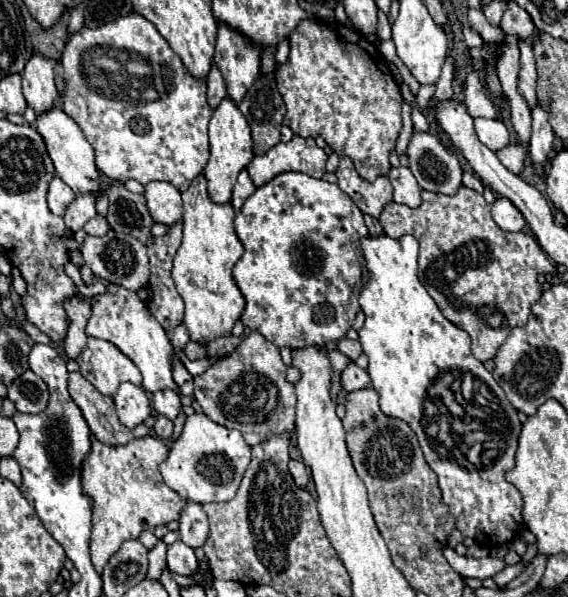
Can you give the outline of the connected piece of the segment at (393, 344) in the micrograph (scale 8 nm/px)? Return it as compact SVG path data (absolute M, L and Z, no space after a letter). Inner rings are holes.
M381 235L379 239L369 237L361 239L361 249L371 277L359 295L359 305L365 311L365 325L359 331L359 341L365 355L369 357L367 371L373 389L379 393L381 411L387 417L405 421L417 435L427 465L439 477L439 489L443 493L441 501L455 517L455 527L465 537L473 537L483 547L495 549L507 545L515 533L521 535L525 531L523 495L515 485L505 479L505 473L515 467L517 441L523 427L519 421L519 413L509 403L493 375L483 367L481 361L471 355L469 335L461 327L453 325L447 317L443 317L437 303L421 285L417 277L417 239L413 235L405 235L403 239L391 239L387 235ZM443 371L451 373L449 389L441 389L437 385L437 377L441 377L439 373ZM427 401L439 401L447 409L441 411L445 415L431 419L431 415L427 415L429 411L425 411Z

